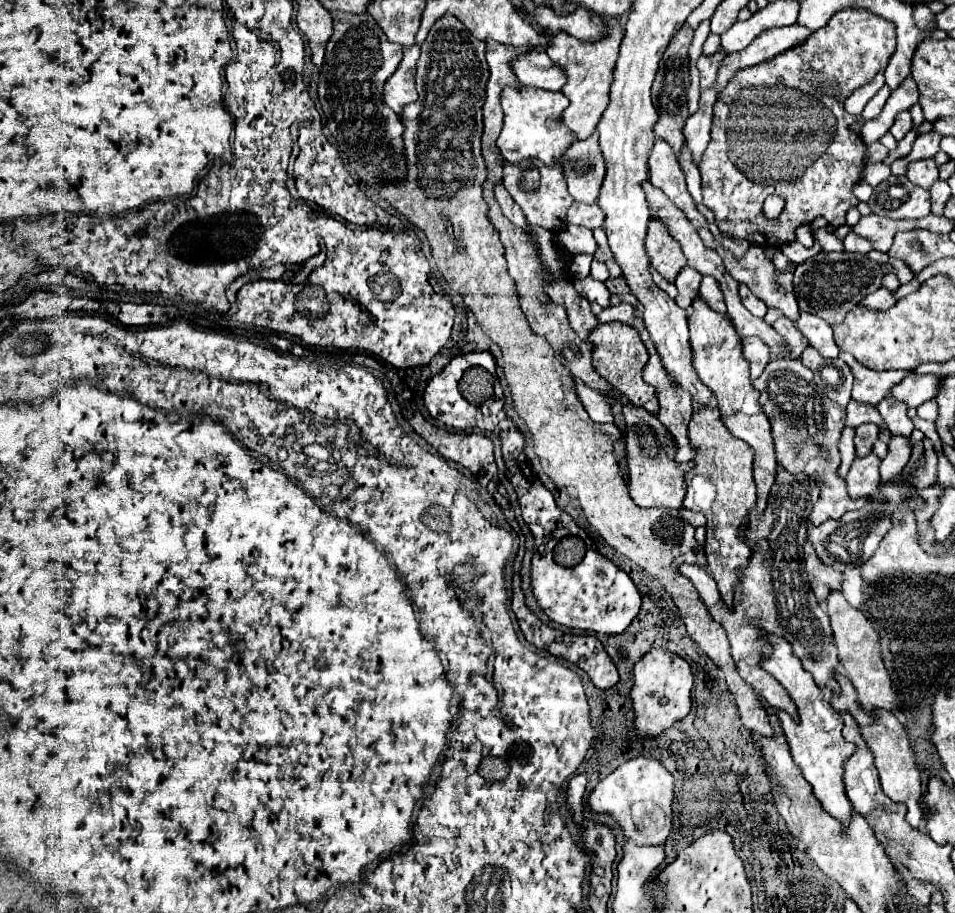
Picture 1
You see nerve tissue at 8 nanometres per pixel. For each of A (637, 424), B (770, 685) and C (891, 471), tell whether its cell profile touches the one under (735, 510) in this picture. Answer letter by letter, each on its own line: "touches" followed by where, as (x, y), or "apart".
A: touches (685, 482)
B: touches (740, 570)
C: apart

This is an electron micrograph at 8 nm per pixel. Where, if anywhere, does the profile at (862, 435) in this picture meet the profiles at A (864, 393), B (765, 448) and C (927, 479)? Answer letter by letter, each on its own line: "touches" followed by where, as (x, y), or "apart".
A: apart
B: apart
C: apart

